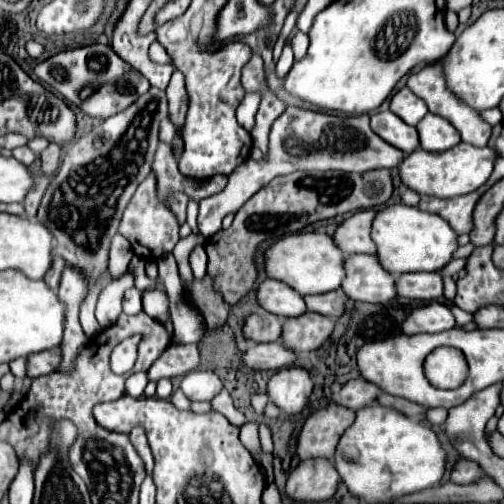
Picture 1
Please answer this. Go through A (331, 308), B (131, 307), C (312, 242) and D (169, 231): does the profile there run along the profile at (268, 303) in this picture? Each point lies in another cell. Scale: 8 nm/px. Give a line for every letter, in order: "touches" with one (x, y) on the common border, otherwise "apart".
A: touches (305, 302)
B: apart
C: touches (287, 284)
D: apart

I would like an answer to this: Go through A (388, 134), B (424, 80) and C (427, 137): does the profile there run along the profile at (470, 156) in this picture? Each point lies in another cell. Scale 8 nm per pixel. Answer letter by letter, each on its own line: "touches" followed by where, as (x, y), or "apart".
A: touches (412, 151)
B: touches (474, 144)
C: touches (441, 150)

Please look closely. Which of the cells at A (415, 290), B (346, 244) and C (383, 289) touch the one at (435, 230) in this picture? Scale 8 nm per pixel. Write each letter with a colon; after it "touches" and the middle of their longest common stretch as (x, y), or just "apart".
A: touches (419, 271)
B: touches (370, 232)
C: touches (384, 267)

